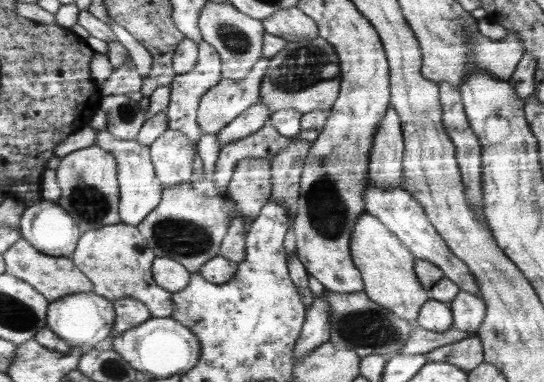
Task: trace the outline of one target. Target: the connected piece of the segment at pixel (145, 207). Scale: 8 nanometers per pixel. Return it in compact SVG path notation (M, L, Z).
M96 131L96 145L106 149L117 159L117 179L120 181L120 215L121 222L138 226L148 218L161 202L165 187L157 179L156 168L153 164L152 151L149 146L140 144L137 139L122 140L113 133Z

